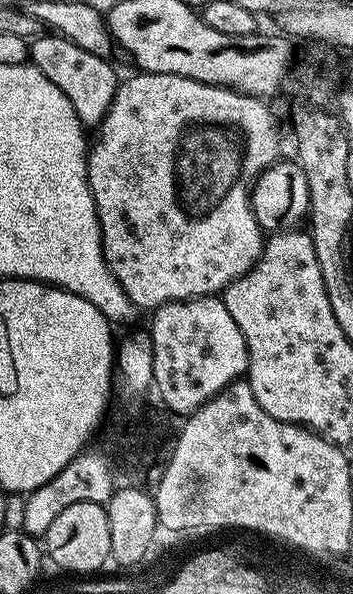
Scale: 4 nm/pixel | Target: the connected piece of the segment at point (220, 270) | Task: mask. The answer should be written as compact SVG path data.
M137 72L134 75L126 86L125 83L118 85L111 108L100 119L101 131L97 134L97 143L88 147L87 161L89 187L99 216L109 271L115 276L115 280L119 280L123 292L131 296L138 311L152 312L168 302L185 302L189 298L220 295L236 278L241 278L261 259L261 251L265 249L267 238L257 222L251 195L258 176L282 157L281 134L277 131L276 116L269 111L268 101L252 98L249 94L238 94L236 90L228 90L225 86L203 84L174 74Z

